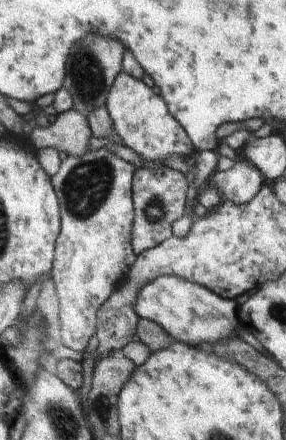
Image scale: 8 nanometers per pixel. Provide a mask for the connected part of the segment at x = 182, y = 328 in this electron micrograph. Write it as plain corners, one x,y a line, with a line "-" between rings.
174,274
160,276
145,283
137,292
133,310
139,319
158,324
173,340
192,347
201,342
212,345
236,334
240,326
234,299
224,299
202,286
177,278

